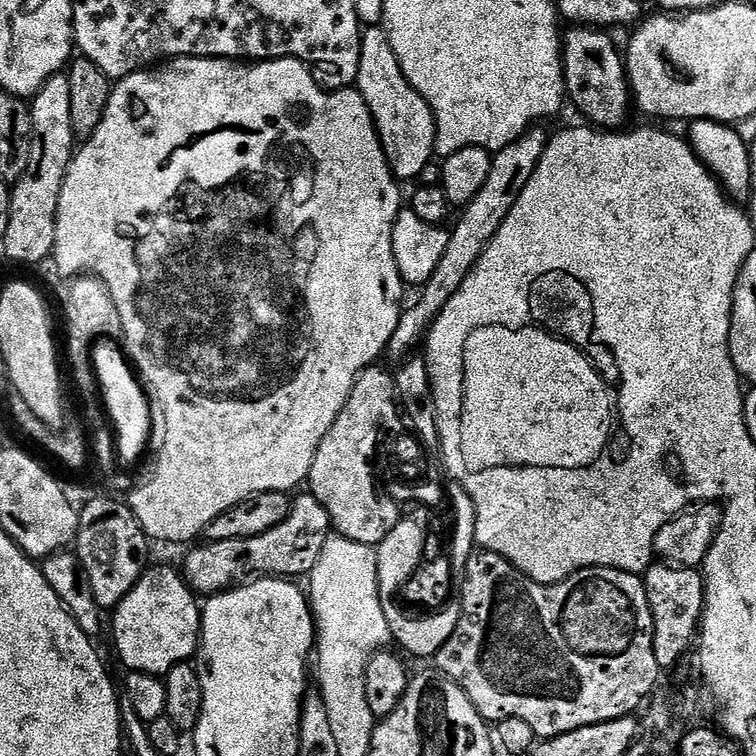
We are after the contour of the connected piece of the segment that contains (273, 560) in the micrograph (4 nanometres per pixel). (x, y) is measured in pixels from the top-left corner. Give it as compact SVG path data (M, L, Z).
M310 494L303 495L292 500L292 513L266 534L245 540L204 542L201 548L194 549L185 558L182 567L182 575L188 581L188 587L207 598L235 588L249 578L304 578L311 574L333 526L322 502Z

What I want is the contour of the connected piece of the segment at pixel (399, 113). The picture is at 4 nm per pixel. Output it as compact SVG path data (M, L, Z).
M368 26L363 29L354 84L370 110L372 121L376 123L376 133L380 135L380 144L384 147L384 156L393 176L400 182L415 181L423 168L434 160L435 118L422 94L418 94L418 90L414 90L402 74L402 66L398 66L398 58L383 27Z

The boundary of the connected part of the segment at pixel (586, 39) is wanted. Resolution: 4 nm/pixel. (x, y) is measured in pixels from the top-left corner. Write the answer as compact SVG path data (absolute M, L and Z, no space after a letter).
M572 26L563 33L564 87L567 99L585 116L589 125L600 130L620 130L628 120L630 89L626 60L614 46L607 31L600 28Z

